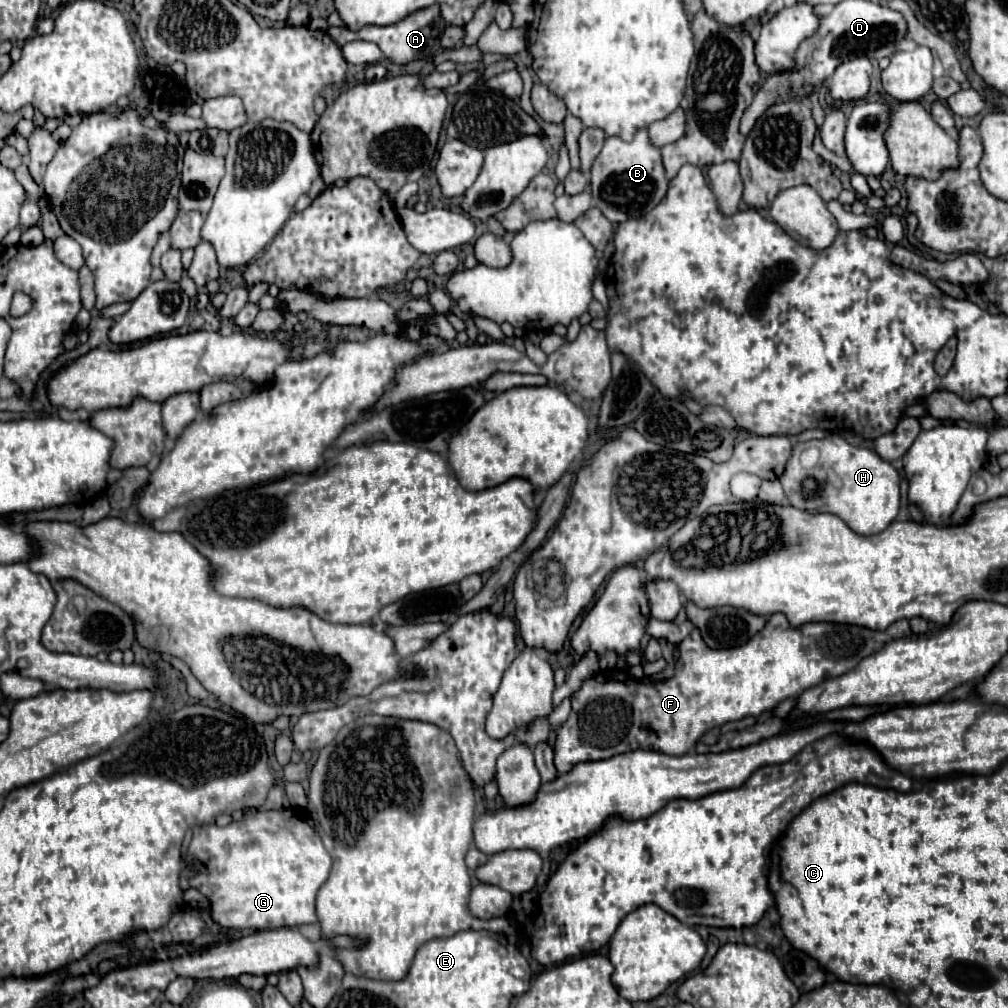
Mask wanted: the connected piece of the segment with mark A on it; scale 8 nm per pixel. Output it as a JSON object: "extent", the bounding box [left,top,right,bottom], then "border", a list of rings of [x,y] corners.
{"extent":[327,5,445,65],"border":[[[433,5],[429,9],[415,11],[413,15],[405,17],[403,21],[387,25],[387,27],[365,25],[359,31],[351,31],[345,26],[330,26],[327,29],[327,33],[339,47],[342,47],[347,41],[353,41],[353,39],[365,39],[365,41],[377,43],[379,49],[383,51],[383,55],[391,63],[397,63],[397,65],[407,65],[407,63],[415,63],[415,61],[423,61],[423,63],[431,61],[433,55],[439,51],[439,39],[441,39],[443,31],[445,31],[445,23],[443,23],[443,19],[439,15],[439,7],[437,5]]]}

